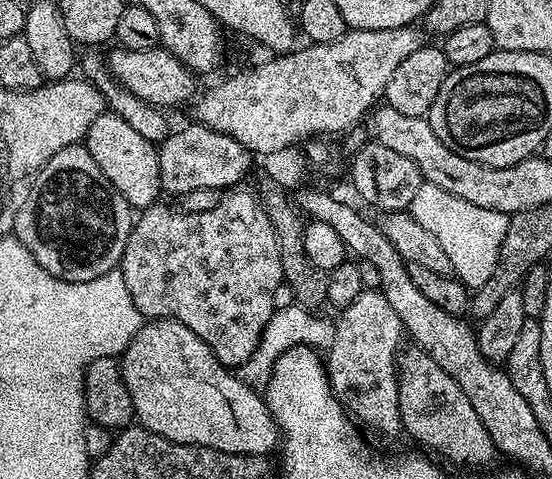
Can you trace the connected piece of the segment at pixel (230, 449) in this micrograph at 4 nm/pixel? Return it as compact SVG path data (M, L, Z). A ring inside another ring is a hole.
M148 319L133 338L133 342L129 342L129 346L123 351L121 363L125 386L129 390L129 398L133 398L135 420L142 427L148 428L153 434L161 434L161 438L172 440L178 444L196 444L197 446L205 446L209 450L221 450L225 454L241 454L242 456L257 456L260 458L270 457L270 452L274 448L276 451L280 447L281 433L275 424L274 418L271 417L271 411L267 408L266 399L260 393L258 396L254 392L256 389L250 383L247 383L246 380L236 375L232 369L226 368L215 357L213 350L209 350L209 346L205 346L205 342L201 342L201 338L197 338L197 334L193 334L193 330L189 330L189 326L181 326L181 322L177 322L176 320Z

